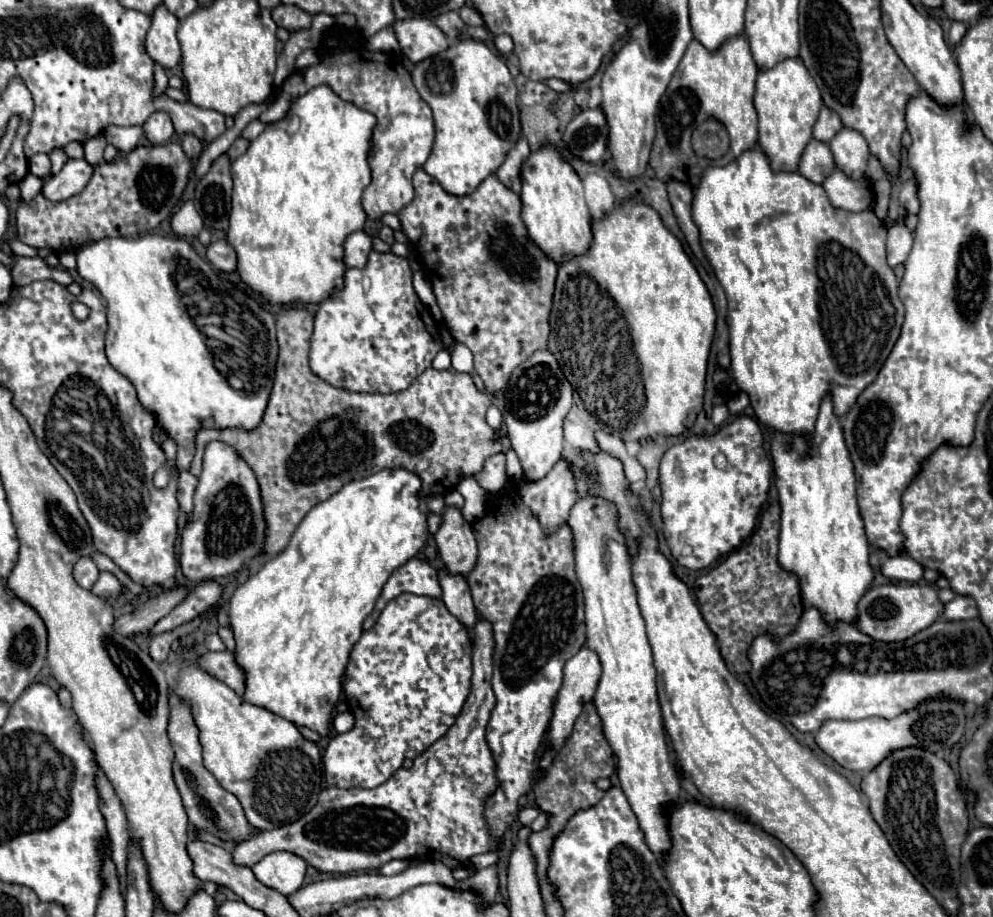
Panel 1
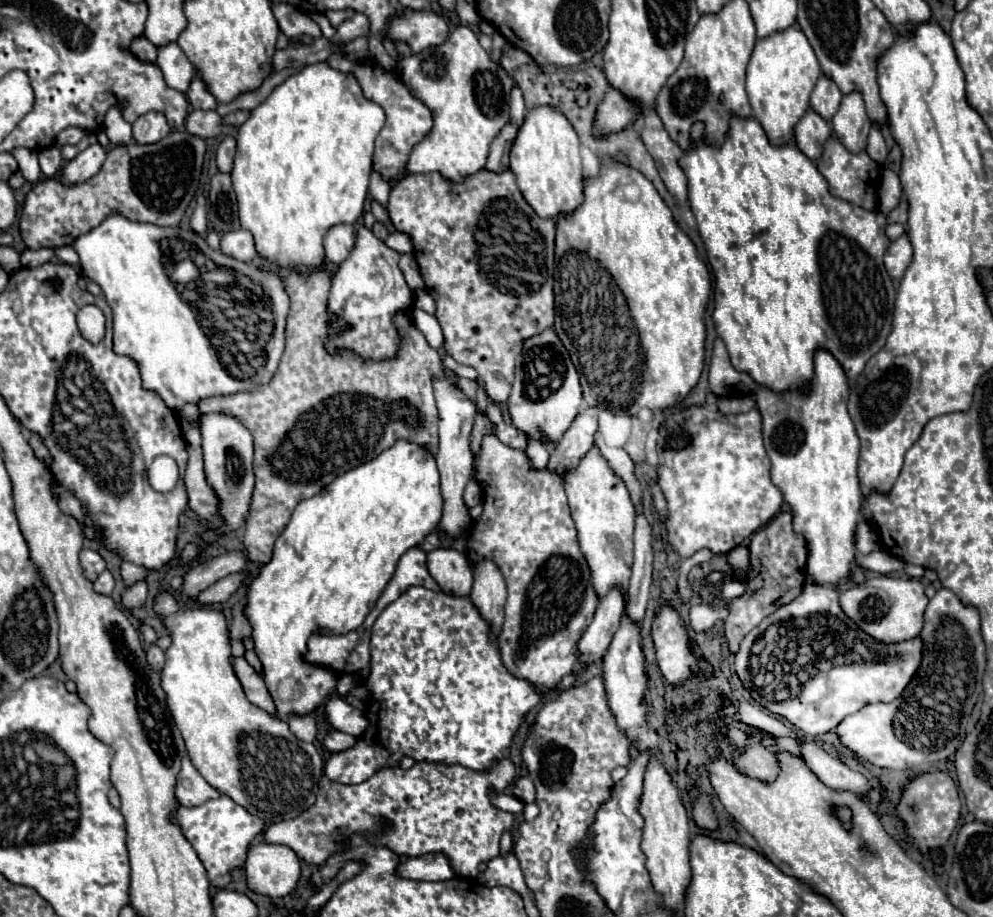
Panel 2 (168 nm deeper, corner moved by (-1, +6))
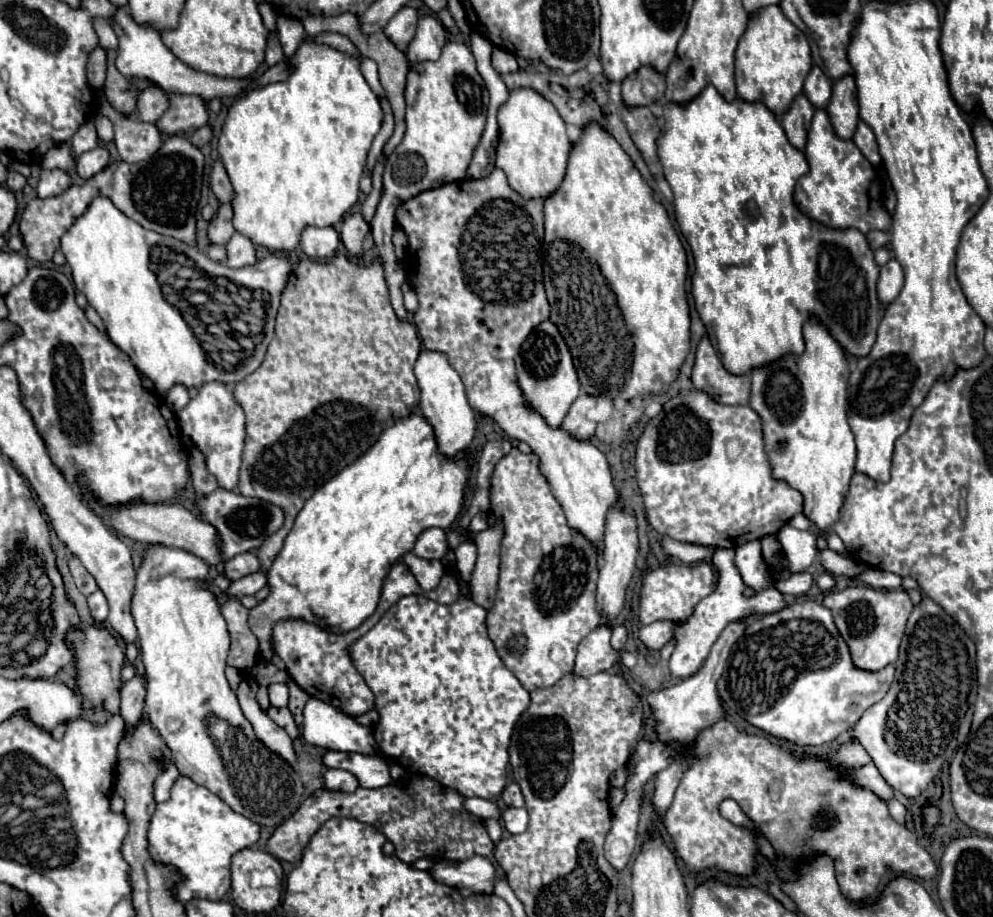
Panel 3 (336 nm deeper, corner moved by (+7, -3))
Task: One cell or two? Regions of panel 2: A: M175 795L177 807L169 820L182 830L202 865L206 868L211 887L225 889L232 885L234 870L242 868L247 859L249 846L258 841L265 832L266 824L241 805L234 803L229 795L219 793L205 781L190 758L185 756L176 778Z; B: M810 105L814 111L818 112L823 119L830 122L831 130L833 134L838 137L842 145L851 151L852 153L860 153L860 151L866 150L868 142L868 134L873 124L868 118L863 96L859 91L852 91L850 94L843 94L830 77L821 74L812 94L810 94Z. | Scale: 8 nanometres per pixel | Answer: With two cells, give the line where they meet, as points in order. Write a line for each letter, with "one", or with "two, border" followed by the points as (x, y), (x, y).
A: two, border (221, 794), (191, 806), (178, 803)
B: two, border (843, 94), (839, 107), (831, 117), (830, 122)

